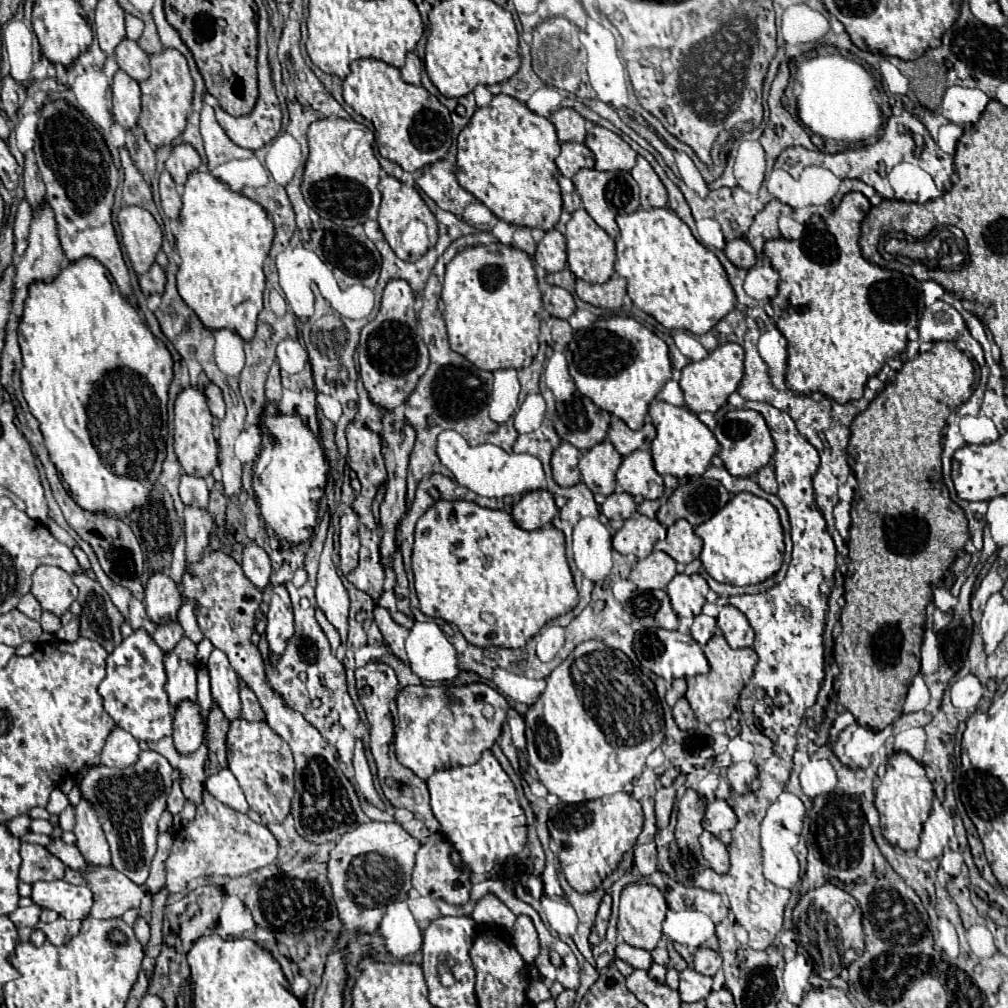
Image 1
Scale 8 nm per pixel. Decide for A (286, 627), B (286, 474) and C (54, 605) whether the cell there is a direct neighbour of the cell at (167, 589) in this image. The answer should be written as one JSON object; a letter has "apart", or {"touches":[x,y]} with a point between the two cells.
{"A":"apart","B":"apart","C":"apart"}

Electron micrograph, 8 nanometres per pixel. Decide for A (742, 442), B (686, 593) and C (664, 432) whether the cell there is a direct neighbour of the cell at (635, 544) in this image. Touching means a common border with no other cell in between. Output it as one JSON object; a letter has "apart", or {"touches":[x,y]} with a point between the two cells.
{"A":"apart","B":"apart","C":"apart"}

